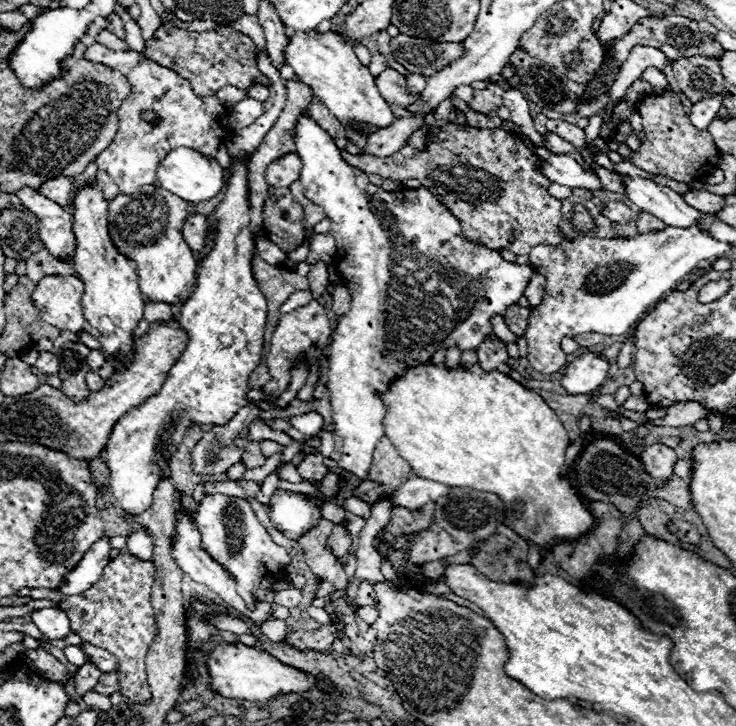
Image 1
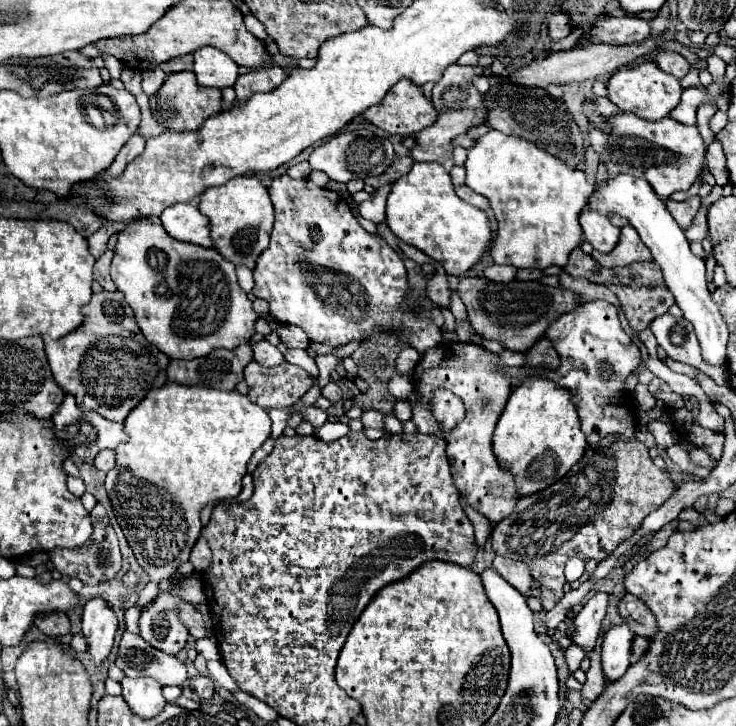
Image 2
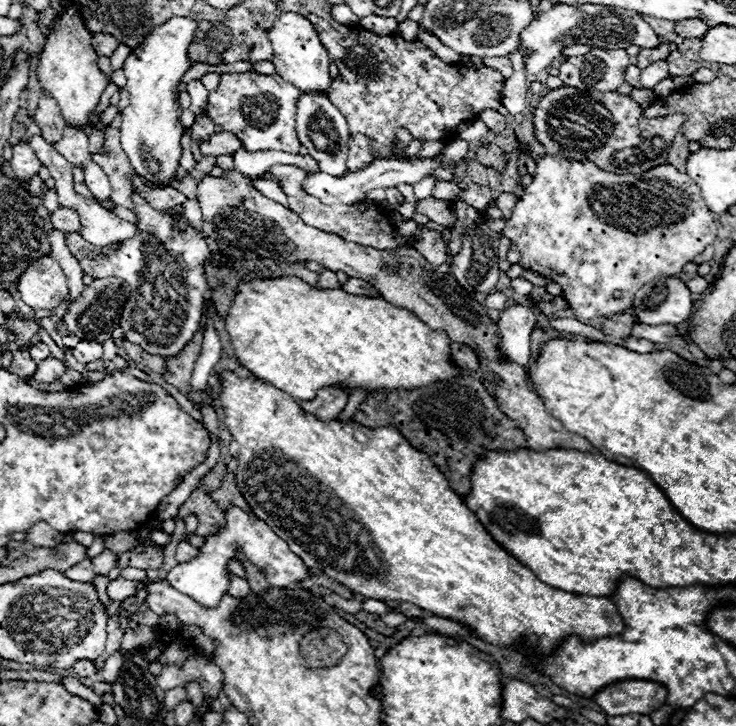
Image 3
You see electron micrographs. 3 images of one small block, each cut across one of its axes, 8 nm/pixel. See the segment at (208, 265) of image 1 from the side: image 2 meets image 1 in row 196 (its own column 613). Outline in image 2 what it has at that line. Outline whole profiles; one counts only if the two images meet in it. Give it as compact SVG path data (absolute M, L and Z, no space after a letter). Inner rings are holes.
M584 210L580 214L580 226L584 230L584 238L594 246L594 250L610 252L618 242L620 228L616 228L604 214L596 214L594 210Z

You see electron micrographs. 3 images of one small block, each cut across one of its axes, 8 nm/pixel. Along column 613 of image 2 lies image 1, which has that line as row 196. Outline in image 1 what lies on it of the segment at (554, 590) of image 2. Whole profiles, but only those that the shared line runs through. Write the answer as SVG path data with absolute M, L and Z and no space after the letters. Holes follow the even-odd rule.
M448 122L426 150L414 150L412 146L406 146L388 158L356 156L342 150L342 160L366 174L380 174L382 178L398 182L410 178L420 180L462 222L464 230L474 238L482 238L482 246L490 246L490 250L508 248L514 254L528 254L536 244L562 244L564 240L560 234L562 202L548 194L548 186L552 182L538 172L538 156L516 134L502 128L480 130L470 126L454 126Z

